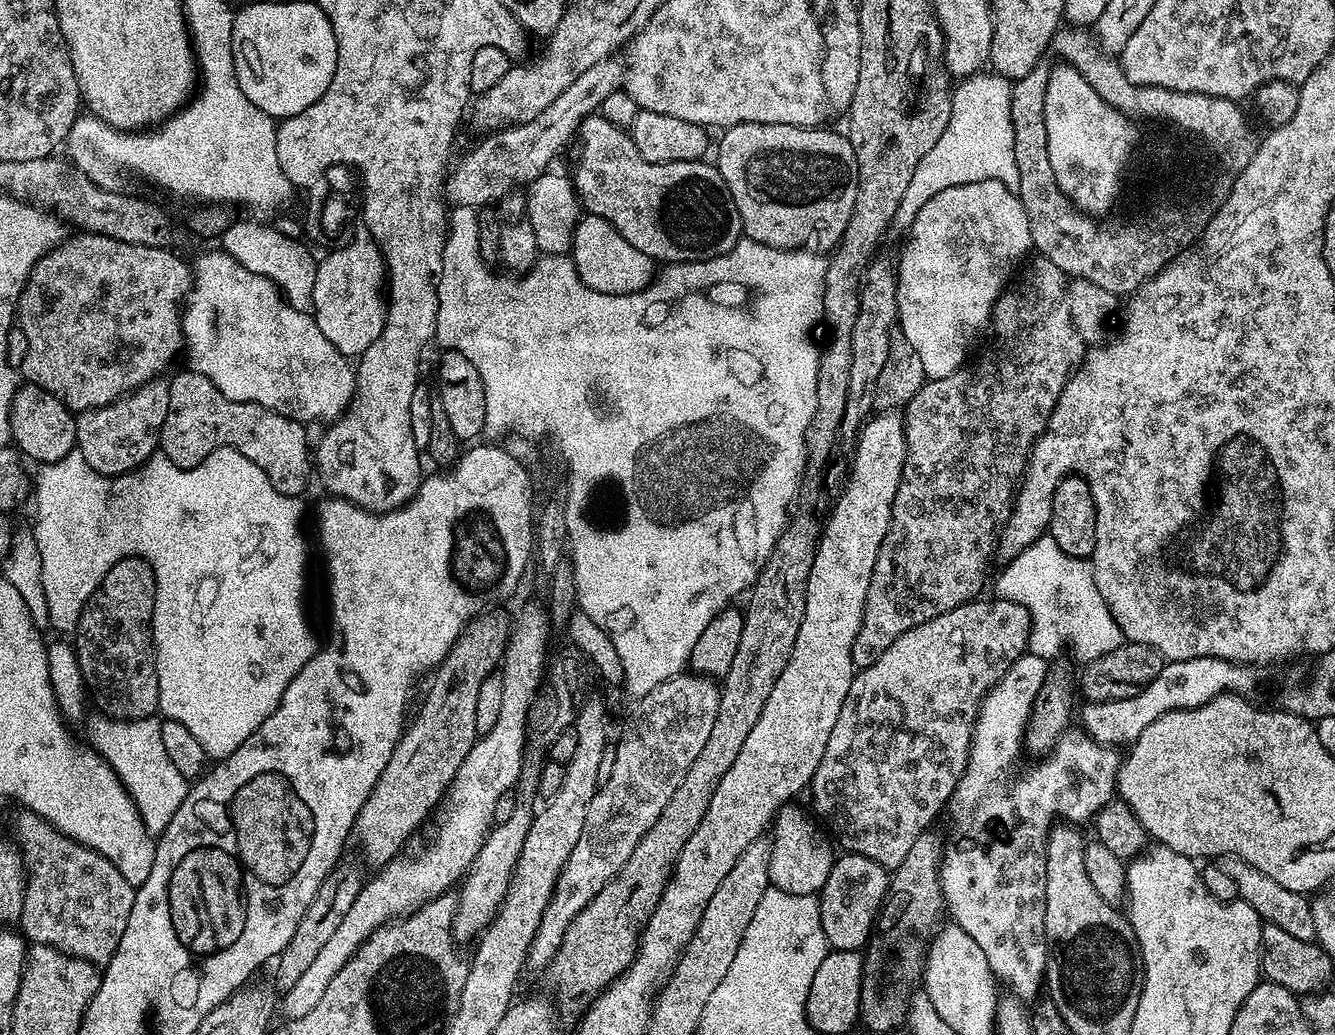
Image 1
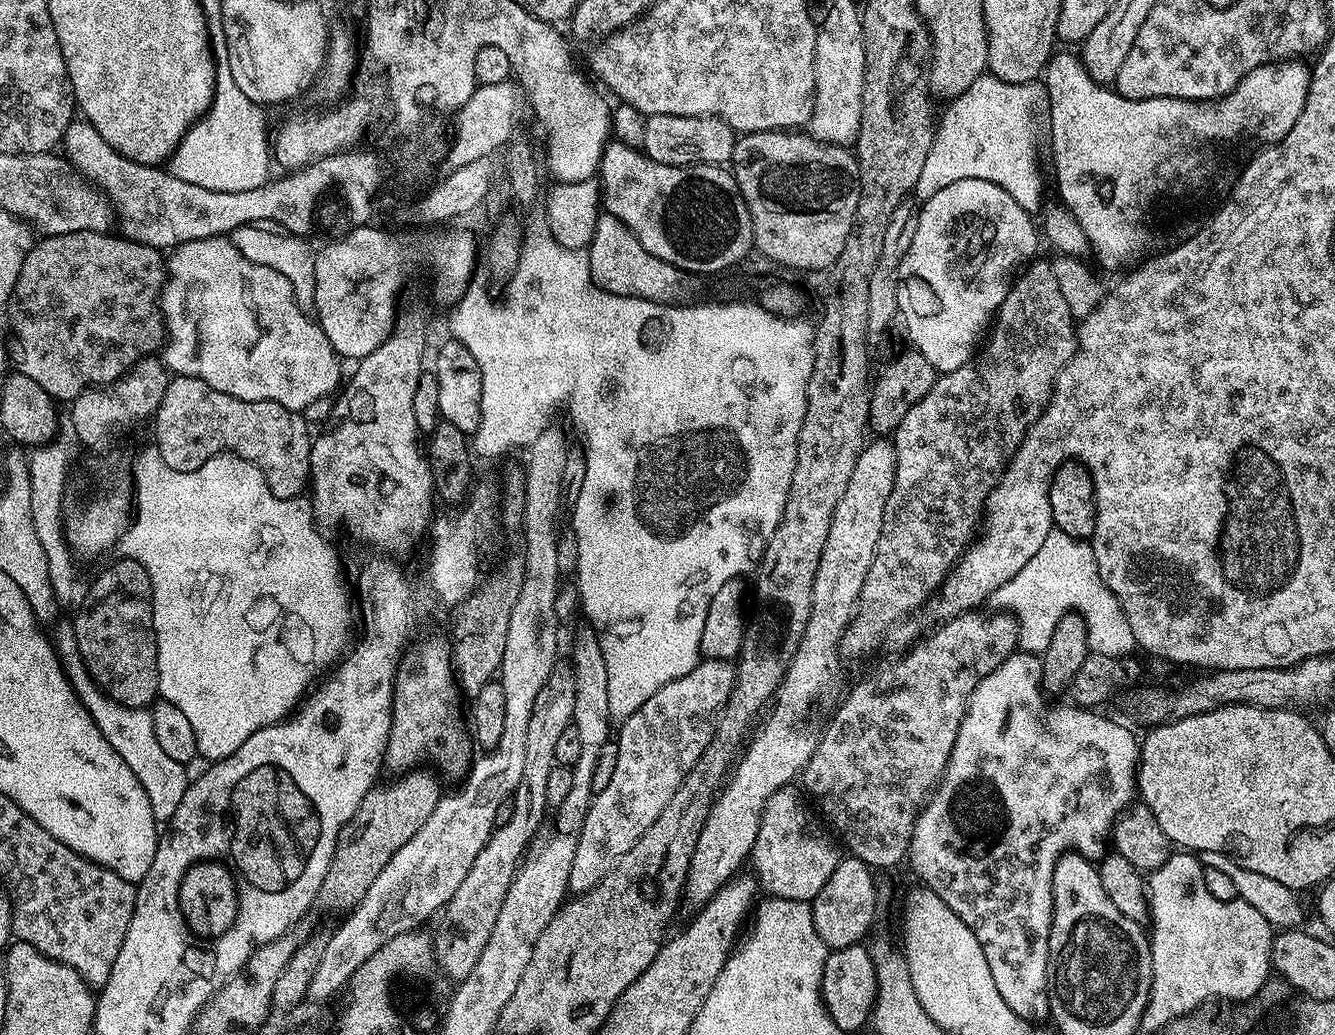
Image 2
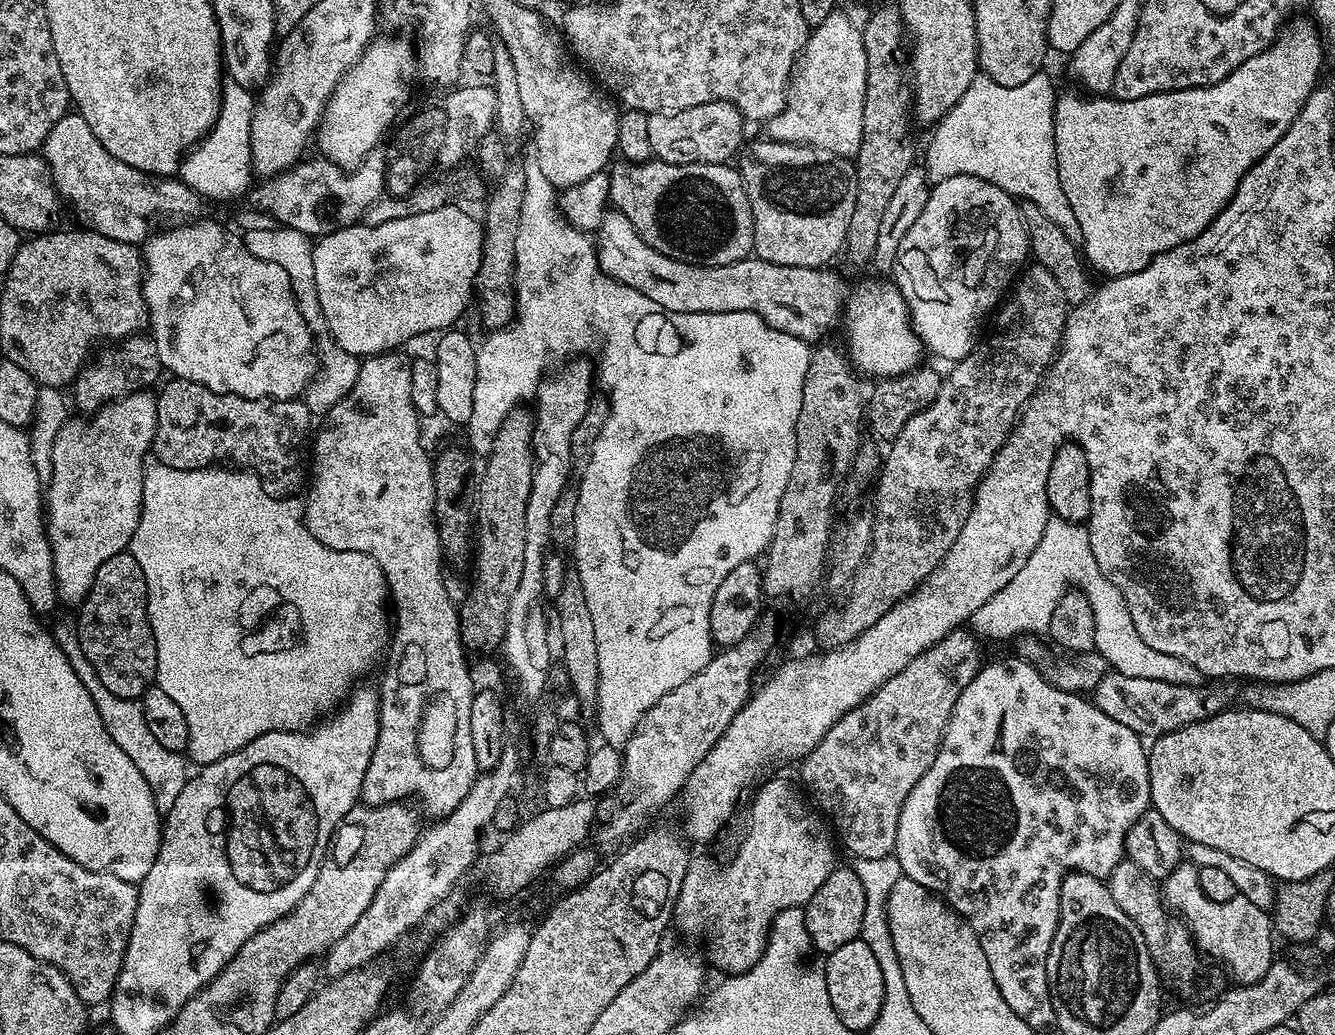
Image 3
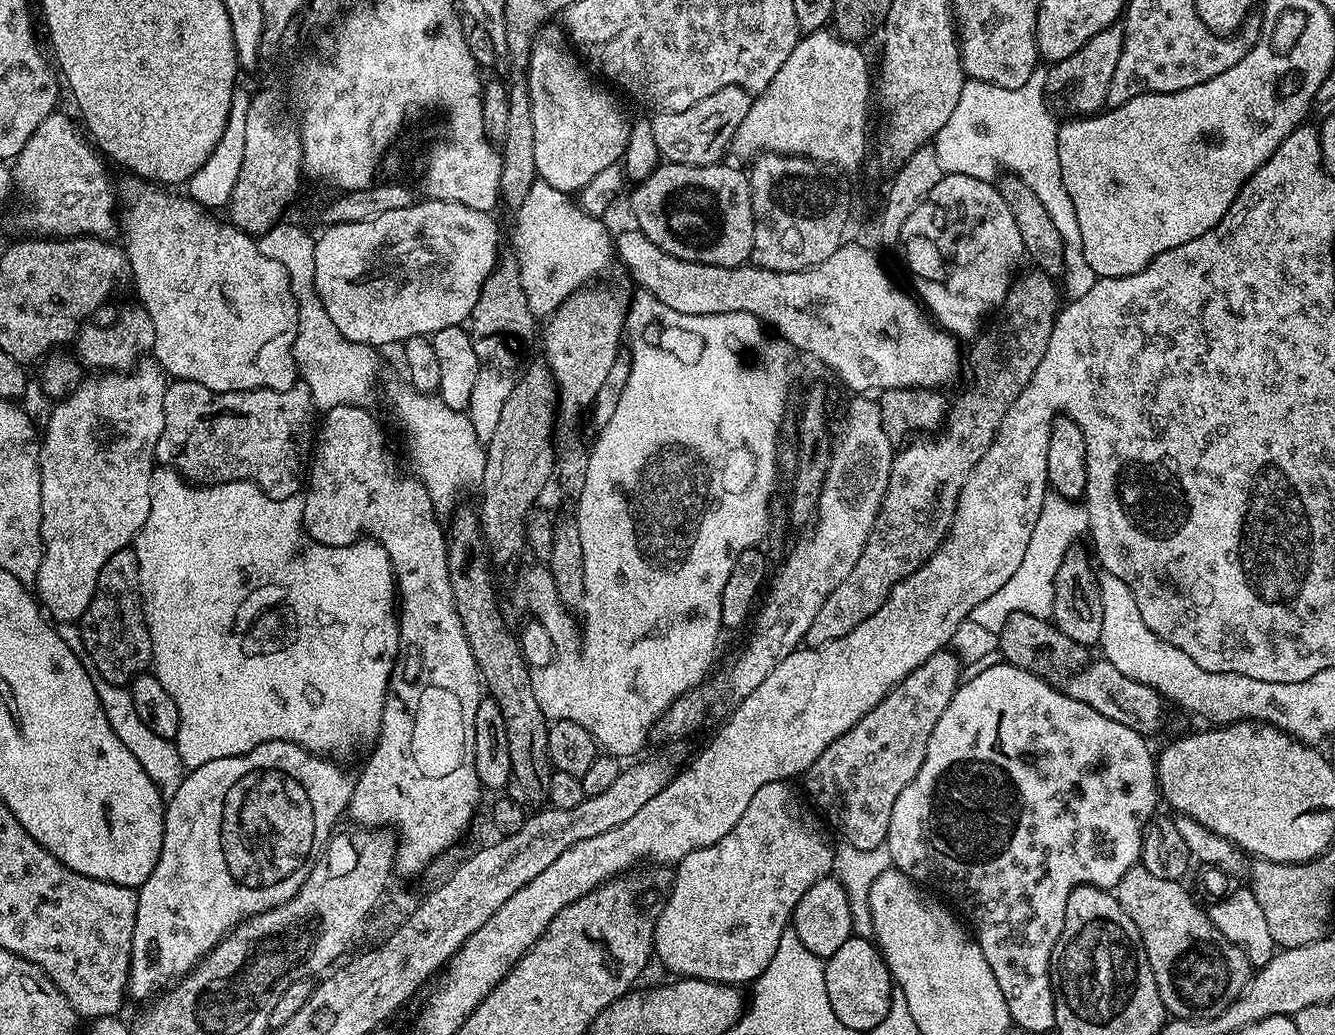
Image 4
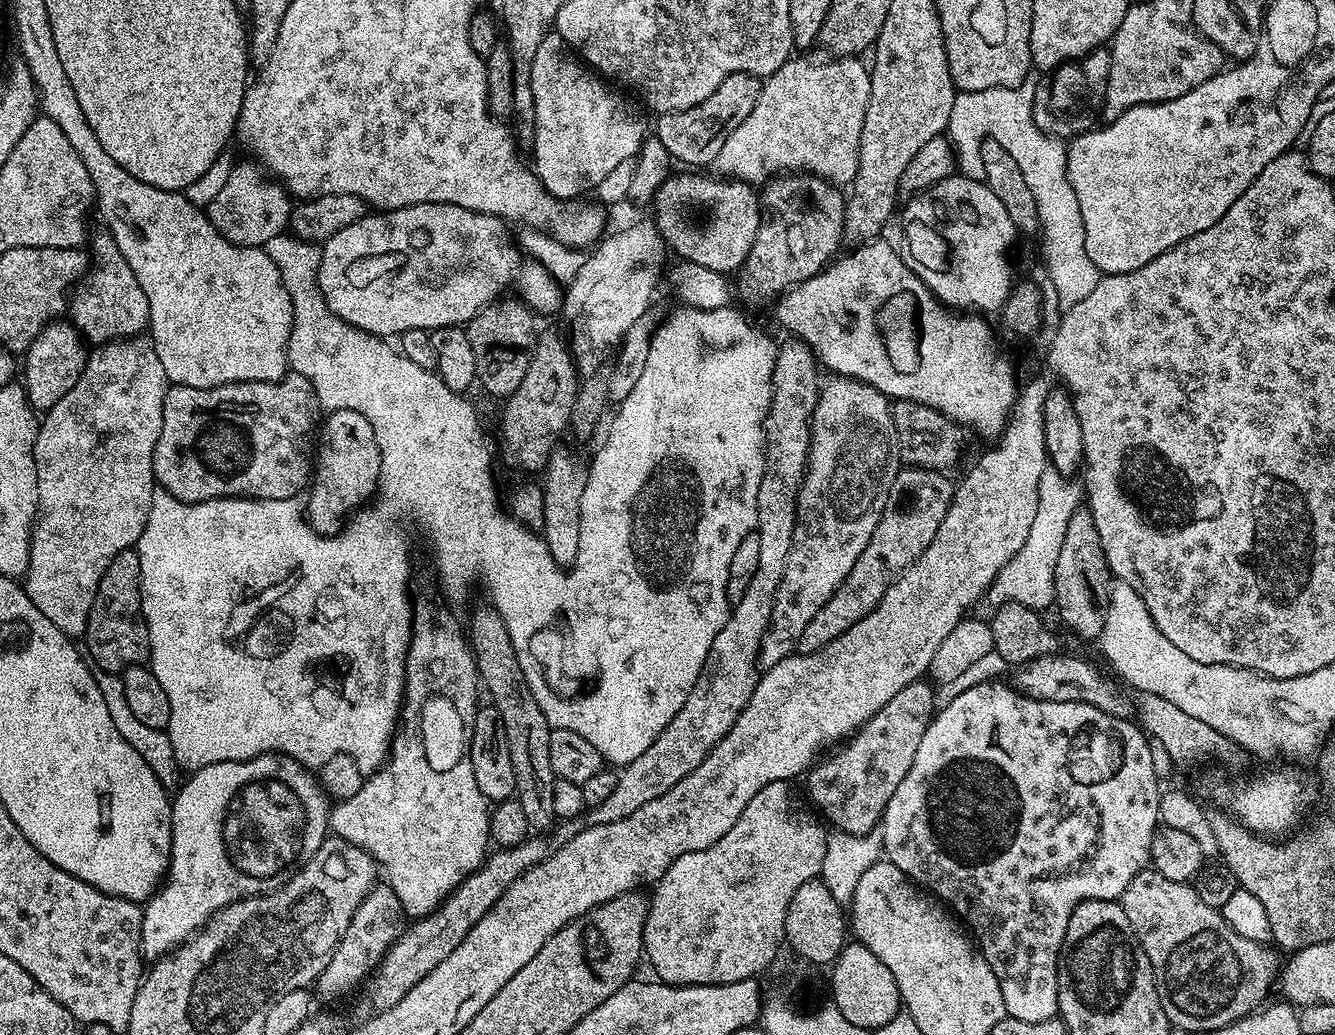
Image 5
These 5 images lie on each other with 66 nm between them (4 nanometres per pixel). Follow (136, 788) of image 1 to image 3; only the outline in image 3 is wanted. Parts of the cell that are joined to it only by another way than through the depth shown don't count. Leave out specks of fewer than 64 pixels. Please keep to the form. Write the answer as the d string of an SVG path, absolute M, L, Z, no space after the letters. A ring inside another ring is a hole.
M71 615L64 616L61 620L50 624L50 631L56 644L62 650L62 654L66 654L70 666L74 666L82 686L86 686L90 698L94 698L94 706L98 706L102 726L106 726L110 738L114 738L114 742L118 742L118 746L122 746L122 750L128 755L130 762L134 762L134 766L138 766L142 778L146 778L146 786L150 786L150 790L154 794L154 802L158 806L158 810L162 814L167 814L174 807L178 794L182 794L182 786L186 786L190 775L189 761L181 753L166 750L166 746L158 743L150 726L146 726L146 718L142 714L142 706L139 702L118 698L118 694L114 694L106 686L102 686L98 674L94 674L94 666L90 666L86 654L82 654L82 642L78 642L78 626Z

